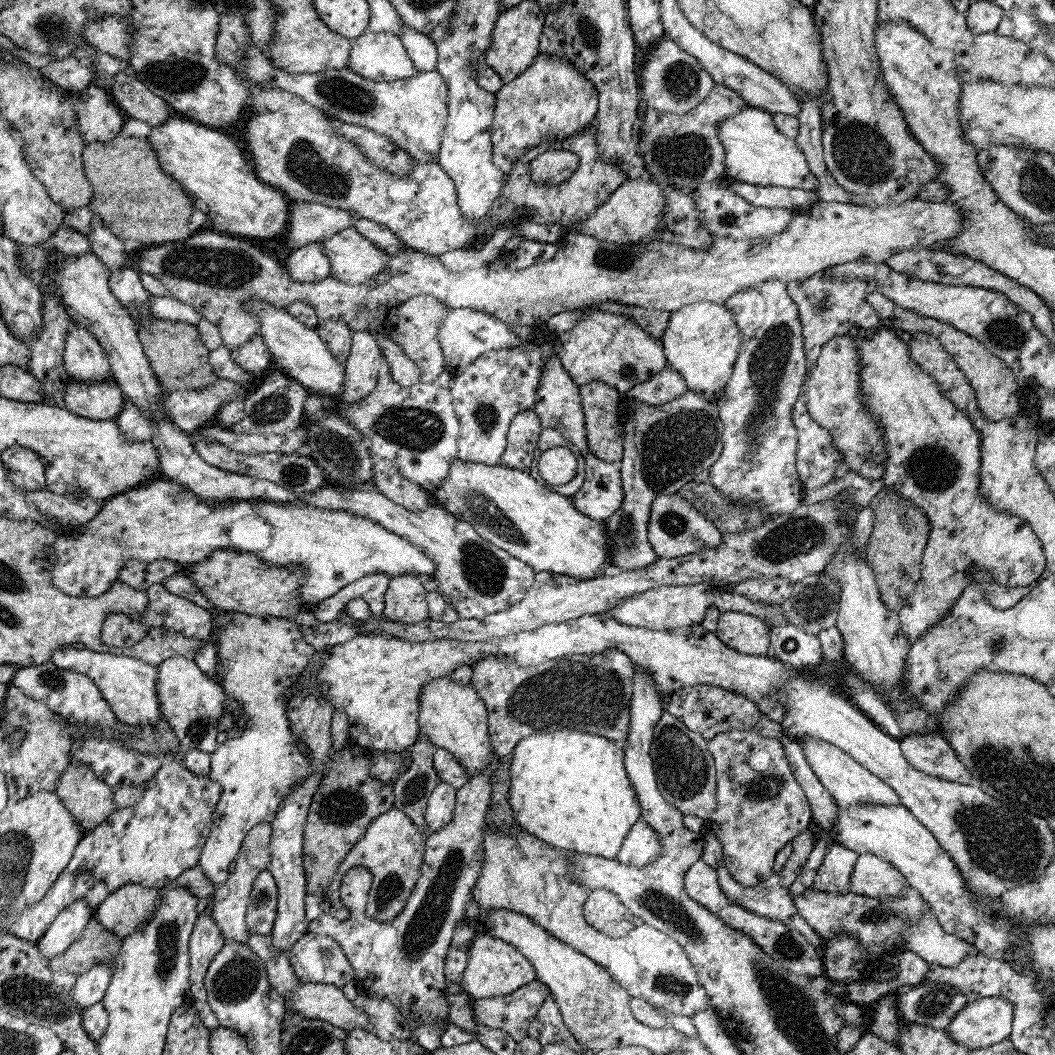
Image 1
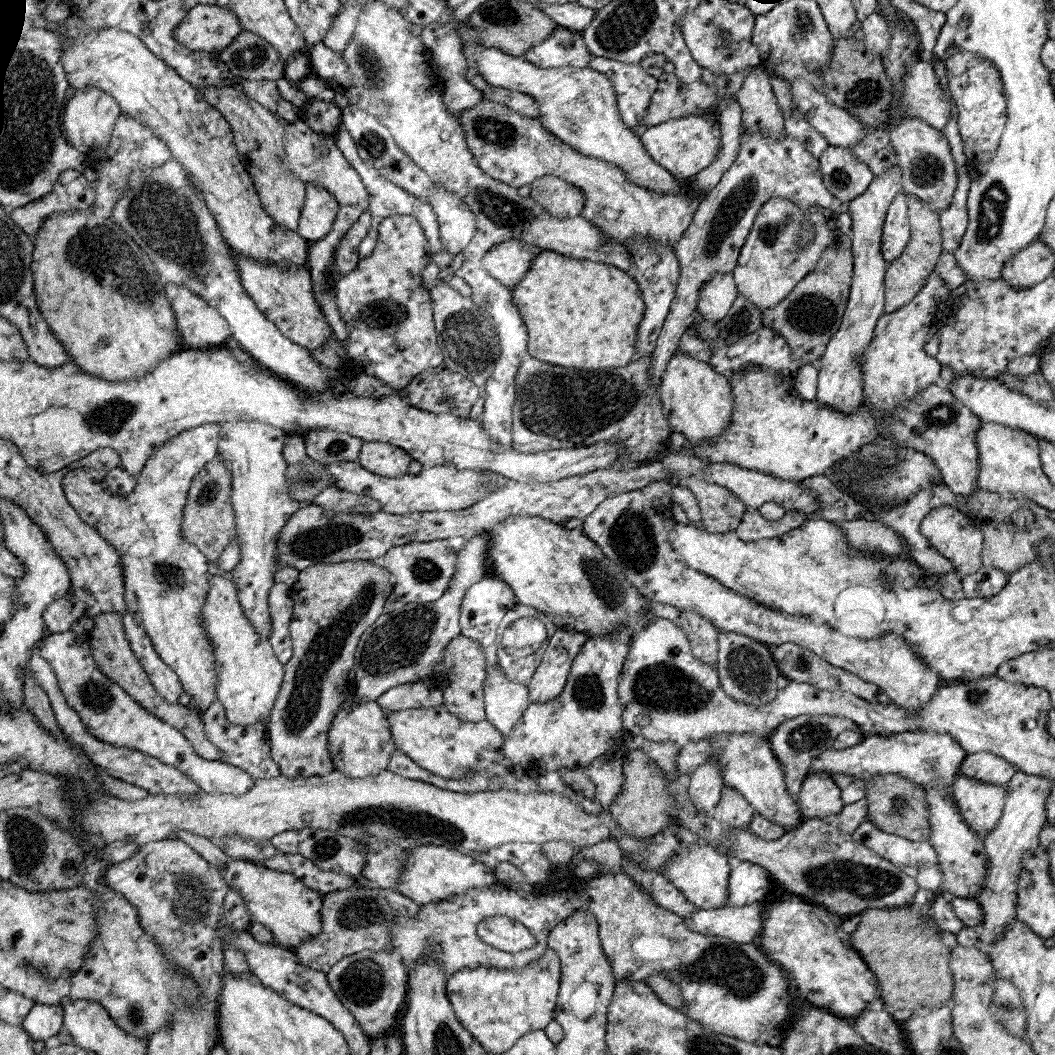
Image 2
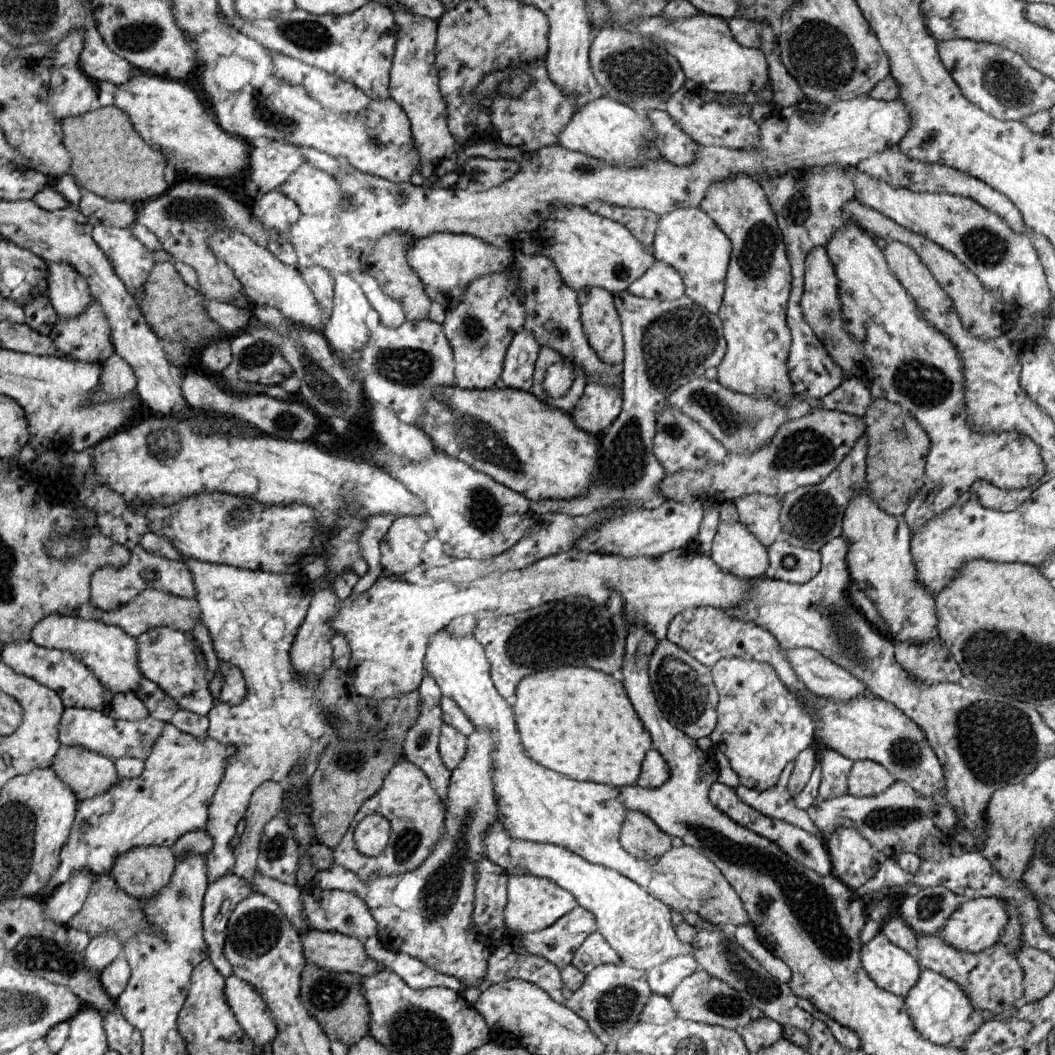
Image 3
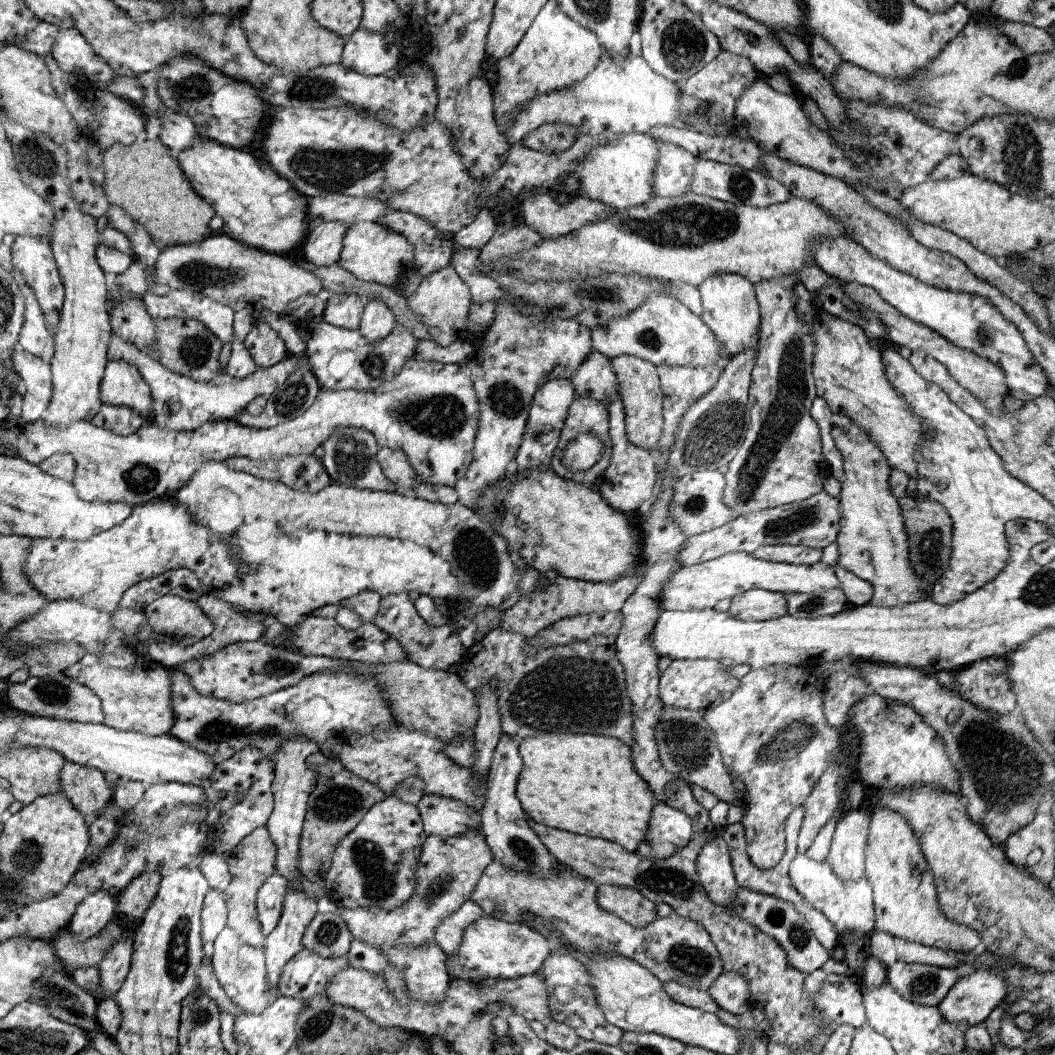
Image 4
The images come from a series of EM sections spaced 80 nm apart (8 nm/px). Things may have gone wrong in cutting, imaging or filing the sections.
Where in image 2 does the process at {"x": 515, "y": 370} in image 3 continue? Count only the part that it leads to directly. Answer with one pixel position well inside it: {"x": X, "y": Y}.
{"x": 547, "y": 683}

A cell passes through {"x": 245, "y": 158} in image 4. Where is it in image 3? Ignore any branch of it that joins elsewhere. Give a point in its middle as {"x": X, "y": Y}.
{"x": 167, "y": 115}

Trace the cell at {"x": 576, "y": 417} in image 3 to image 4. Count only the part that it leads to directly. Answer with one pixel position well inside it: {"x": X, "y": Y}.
{"x": 629, "y": 482}

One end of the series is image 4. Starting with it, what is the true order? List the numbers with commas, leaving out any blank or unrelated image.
4, 2, 1, 3

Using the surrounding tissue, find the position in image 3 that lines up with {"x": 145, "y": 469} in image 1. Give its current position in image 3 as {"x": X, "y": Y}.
{"x": 132, "y": 412}

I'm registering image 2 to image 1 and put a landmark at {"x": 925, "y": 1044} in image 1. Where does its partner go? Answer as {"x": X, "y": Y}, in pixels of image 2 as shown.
{"x": 268, "y": 18}

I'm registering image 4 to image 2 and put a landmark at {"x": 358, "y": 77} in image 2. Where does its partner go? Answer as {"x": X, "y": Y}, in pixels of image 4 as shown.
{"x": 816, "y": 998}

